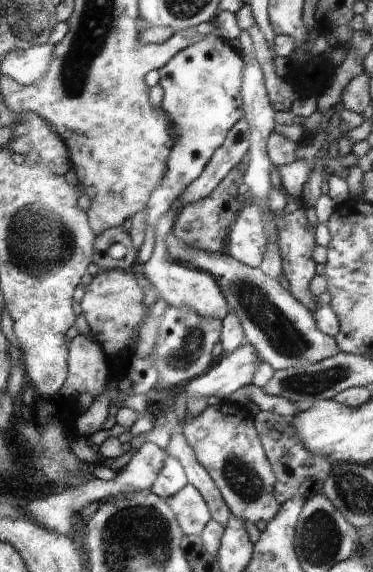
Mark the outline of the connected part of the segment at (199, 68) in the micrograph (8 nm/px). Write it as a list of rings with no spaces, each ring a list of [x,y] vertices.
[[[214,33],[208,34],[198,43],[186,46],[159,69],[159,84],[163,89],[161,110],[167,116],[167,127],[174,145],[166,161],[166,171],[145,209],[145,240],[137,253],[138,262],[142,266],[152,255],[158,220],[162,219],[168,208],[172,208],[174,198],[203,173],[236,121],[245,114],[242,97],[244,69],[242,57]]]

